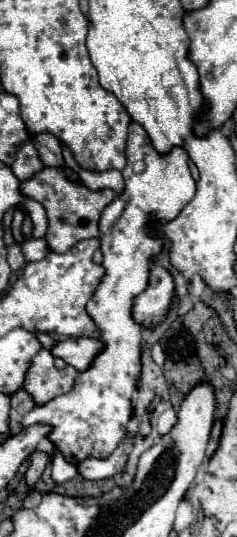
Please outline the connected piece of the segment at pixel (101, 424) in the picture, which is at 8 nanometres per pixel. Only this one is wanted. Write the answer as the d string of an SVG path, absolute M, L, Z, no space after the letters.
M137 123L129 125L127 167L123 169L123 177L125 177L123 193L119 193L117 199L113 199L101 213L101 221L99 221L101 247L99 249L103 253L101 265L105 267L105 275L101 277L97 289L93 291L87 303L87 313L95 321L105 347L95 355L89 369L77 375L75 385L69 393L59 395L43 405L37 405L23 417L23 425L49 425L51 431L47 439L55 445L55 449L71 465L79 465L81 461L91 459L91 457L99 457L99 459L109 457L127 433L127 423L133 415L131 397L137 387L139 373L141 373L141 341L143 341L141 325L133 319L133 301L137 295L145 291L149 283L149 275L151 275L149 267L153 259L163 251L161 237L151 235L149 231L151 231L151 225L165 225L173 221L181 213L181 209L195 197L195 179L191 177L191 171L189 171L187 151L183 147L173 147L169 153L155 151L155 147L149 141L147 131Z

